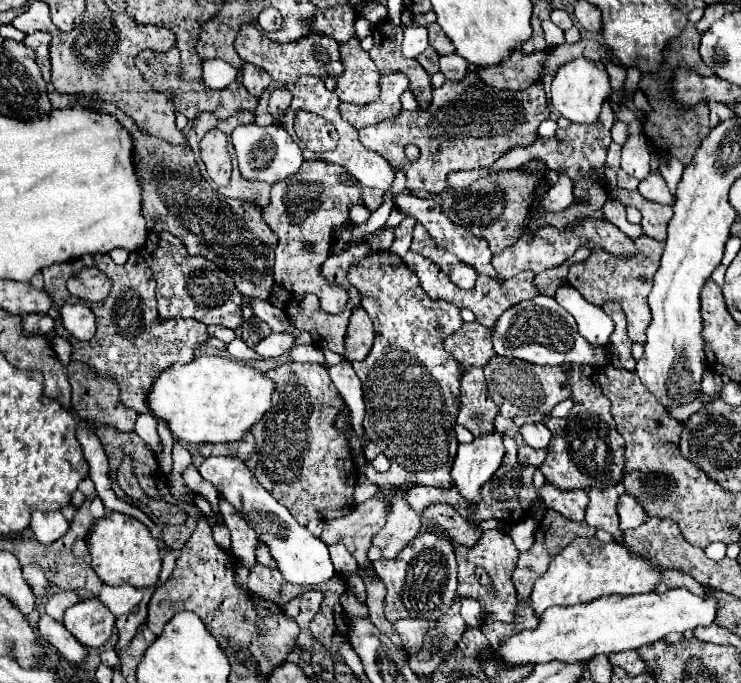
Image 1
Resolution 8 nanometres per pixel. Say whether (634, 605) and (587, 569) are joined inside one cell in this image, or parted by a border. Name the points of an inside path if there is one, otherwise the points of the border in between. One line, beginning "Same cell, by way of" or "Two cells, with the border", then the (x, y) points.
Two cells, with the border (539, 617), (552, 606), (573, 606), (579, 603), (592, 602), (592, 600), (609, 595), (636, 595), (656, 591)

